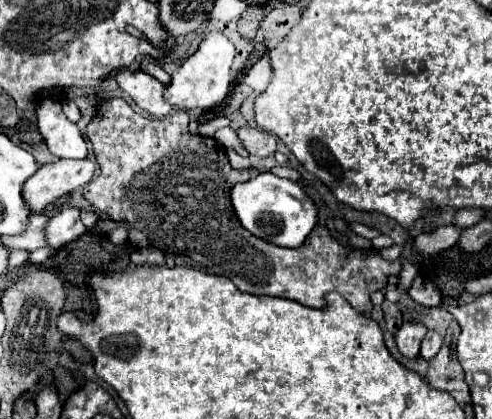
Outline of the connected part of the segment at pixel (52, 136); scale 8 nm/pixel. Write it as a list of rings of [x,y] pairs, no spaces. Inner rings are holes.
[[[43,101],[37,107],[37,119],[39,119],[39,133],[43,135],[49,151],[55,157],[67,157],[67,159],[87,157],[85,139],[79,127],[63,115],[60,103]]]

